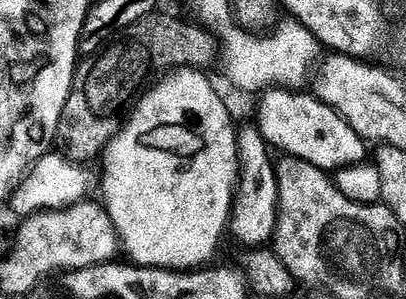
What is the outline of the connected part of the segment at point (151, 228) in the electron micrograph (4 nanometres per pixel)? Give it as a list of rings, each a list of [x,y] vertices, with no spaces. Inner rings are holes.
[[[182,68],[174,70],[168,76],[162,77],[161,82],[154,90],[149,90],[141,98],[137,111],[128,115],[127,121],[122,125],[121,131],[109,141],[103,155],[105,162],[105,175],[101,178],[101,194],[103,205],[109,211],[111,220],[115,224],[120,237],[129,245],[129,254],[138,266],[147,266],[159,270],[175,270],[178,272],[189,272],[194,268],[204,267],[213,258],[221,237],[226,237],[229,225],[229,216],[233,212],[233,200],[239,181],[239,163],[237,160],[237,135],[238,127],[233,127],[233,118],[225,107],[223,99],[217,95],[217,90],[204,78],[202,71],[197,68]]]

